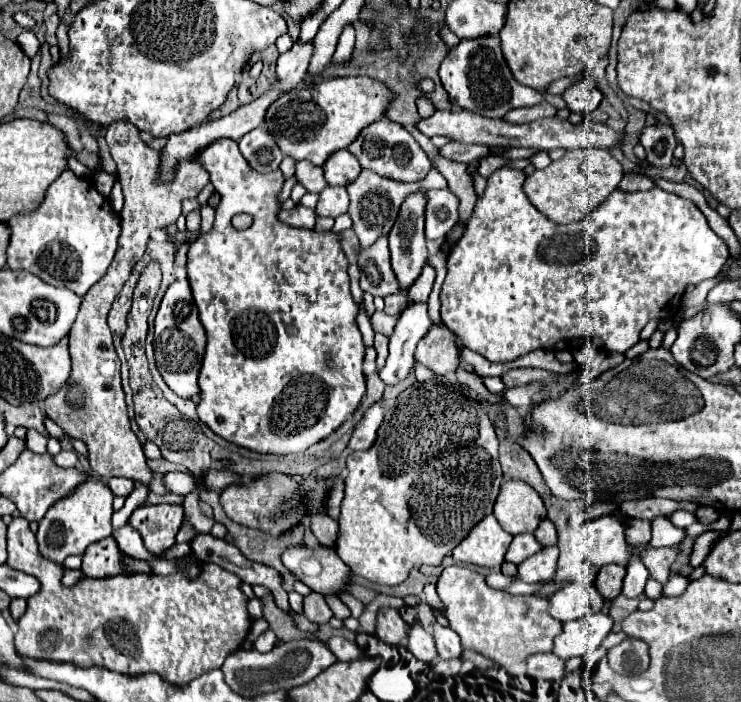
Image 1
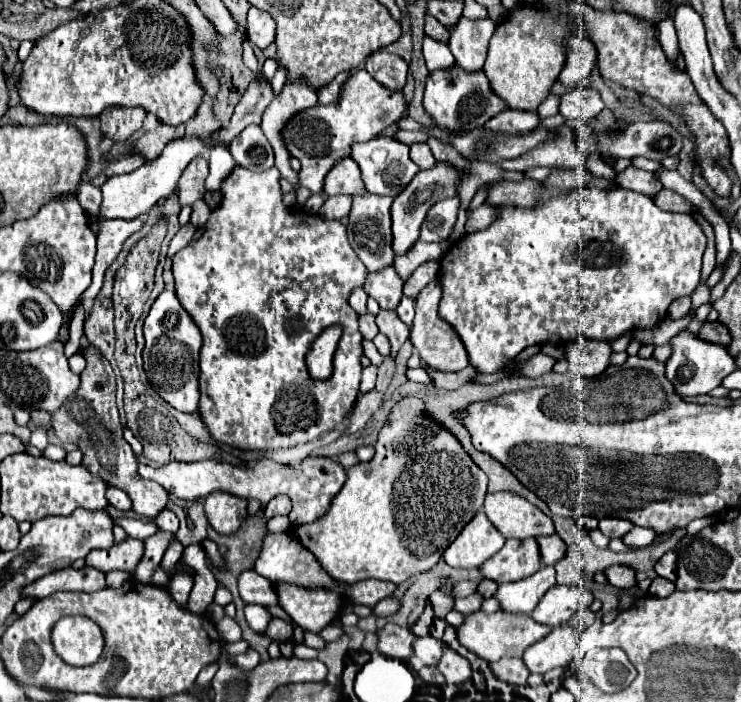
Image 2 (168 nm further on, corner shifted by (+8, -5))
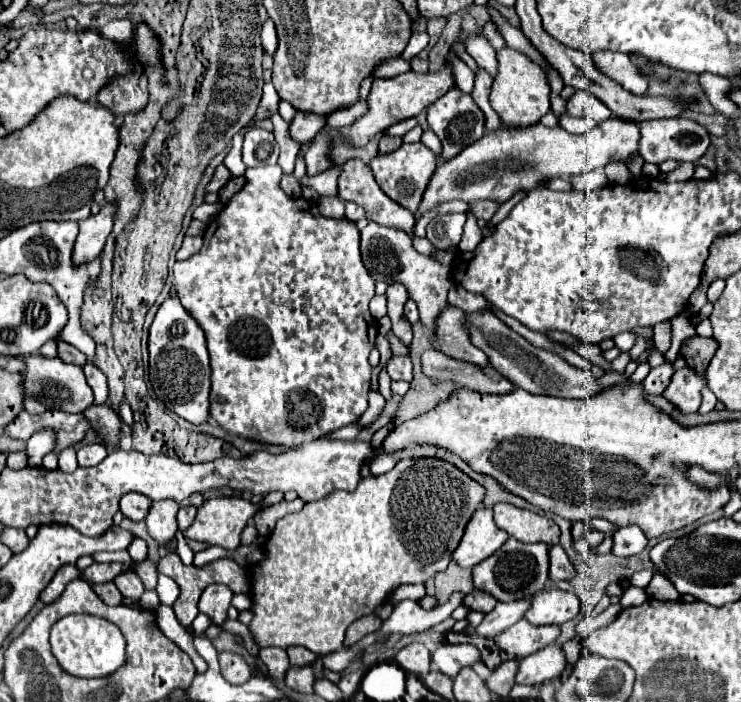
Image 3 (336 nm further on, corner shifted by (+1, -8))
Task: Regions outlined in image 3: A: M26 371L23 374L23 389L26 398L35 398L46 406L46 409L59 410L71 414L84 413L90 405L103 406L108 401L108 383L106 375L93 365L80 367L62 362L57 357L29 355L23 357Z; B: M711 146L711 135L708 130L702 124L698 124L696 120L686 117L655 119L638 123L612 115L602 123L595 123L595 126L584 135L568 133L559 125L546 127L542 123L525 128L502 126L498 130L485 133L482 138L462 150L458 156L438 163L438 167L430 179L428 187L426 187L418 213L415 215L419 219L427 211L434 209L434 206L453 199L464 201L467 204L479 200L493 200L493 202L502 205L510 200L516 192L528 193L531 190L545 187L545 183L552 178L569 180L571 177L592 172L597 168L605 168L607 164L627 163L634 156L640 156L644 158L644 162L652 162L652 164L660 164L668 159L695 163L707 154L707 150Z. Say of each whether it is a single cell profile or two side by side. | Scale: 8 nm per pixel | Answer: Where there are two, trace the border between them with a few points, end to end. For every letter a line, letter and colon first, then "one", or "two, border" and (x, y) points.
A: two, border (82, 367), (85, 380), (92, 391), (93, 404)
B: two, border (639, 123), (640, 139), (639, 155)

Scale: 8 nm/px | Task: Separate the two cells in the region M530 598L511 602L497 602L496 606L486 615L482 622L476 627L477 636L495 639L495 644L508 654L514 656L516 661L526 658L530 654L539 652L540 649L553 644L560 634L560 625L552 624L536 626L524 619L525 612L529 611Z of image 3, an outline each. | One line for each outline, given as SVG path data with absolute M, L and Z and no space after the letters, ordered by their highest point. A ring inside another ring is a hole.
M530 598L511 602L497 602L496 606L486 615L476 627L477 636L495 639L500 632L524 619L525 612L529 611Z
M521 619L500 632L495 638L495 644L503 652L514 656L516 661L520 661L521 658L526 658L553 644L559 634L560 625L536 626L530 624L528 620Z

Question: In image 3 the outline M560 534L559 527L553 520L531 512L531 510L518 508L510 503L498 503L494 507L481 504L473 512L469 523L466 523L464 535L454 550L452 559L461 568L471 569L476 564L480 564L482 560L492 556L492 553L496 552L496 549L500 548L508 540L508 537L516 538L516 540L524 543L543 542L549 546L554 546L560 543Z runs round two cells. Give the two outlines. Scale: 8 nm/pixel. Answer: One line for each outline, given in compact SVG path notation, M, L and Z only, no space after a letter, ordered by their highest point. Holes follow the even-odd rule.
M498 503L493 507L493 518L498 528L520 542L543 542L549 546L560 543L561 533L556 523L531 510L510 503Z
M477 507L466 523L464 535L460 539L460 544L454 550L452 559L461 568L471 569L492 556L496 549L500 548L509 534L498 528L493 518L493 507Z

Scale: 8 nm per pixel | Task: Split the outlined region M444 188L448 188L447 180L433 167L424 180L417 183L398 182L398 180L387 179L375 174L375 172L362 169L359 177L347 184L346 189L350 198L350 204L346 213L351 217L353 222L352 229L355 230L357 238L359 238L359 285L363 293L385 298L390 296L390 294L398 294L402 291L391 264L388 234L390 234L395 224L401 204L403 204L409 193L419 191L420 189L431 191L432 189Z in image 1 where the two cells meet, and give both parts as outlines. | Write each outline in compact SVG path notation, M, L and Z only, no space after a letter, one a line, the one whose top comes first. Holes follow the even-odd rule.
M433 167L424 180L417 183L398 182L398 180L387 179L375 174L375 172L362 169L359 177L347 184L346 187L350 198L348 212L346 213L353 222L352 229L355 230L357 238L359 238L360 249L370 248L378 238L388 237L397 219L401 204L409 193L420 189L431 191L432 189L444 188L448 188L447 180Z
M388 237L378 238L370 248L359 251L359 285L363 293L385 298L402 291L392 268Z

